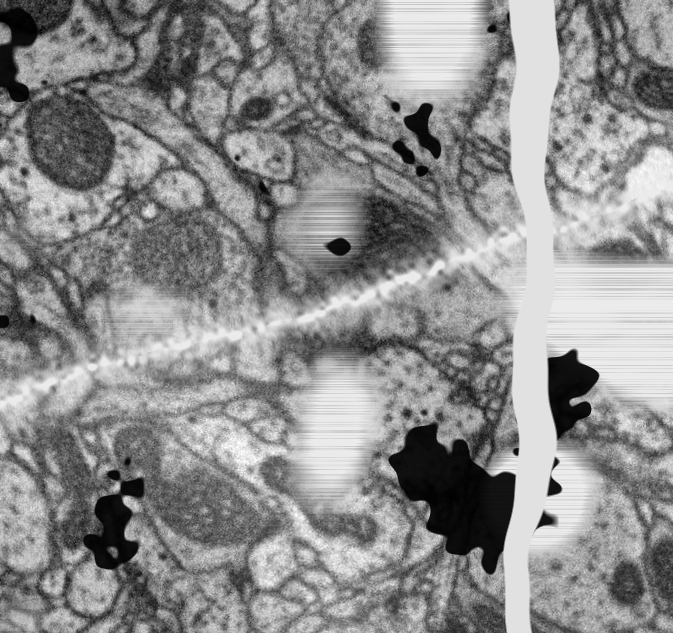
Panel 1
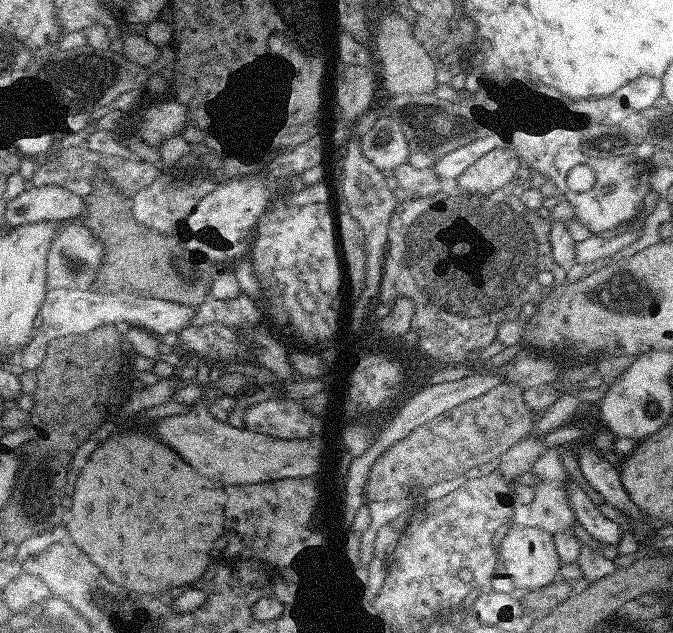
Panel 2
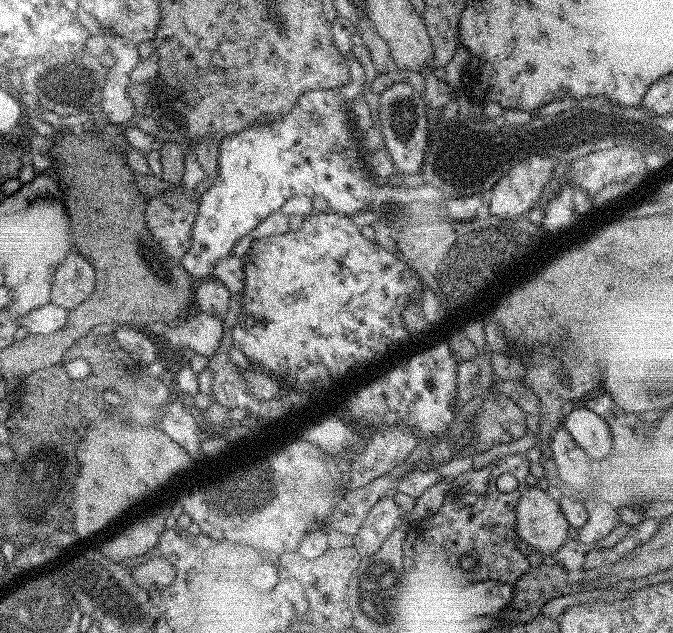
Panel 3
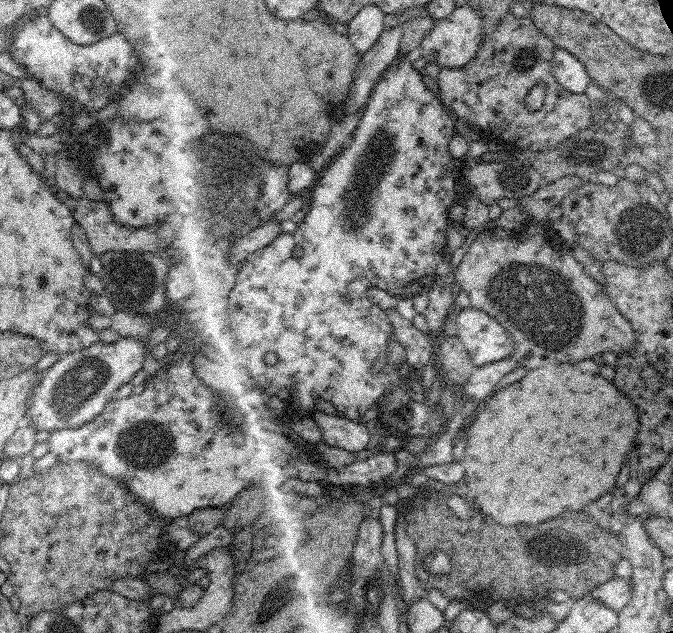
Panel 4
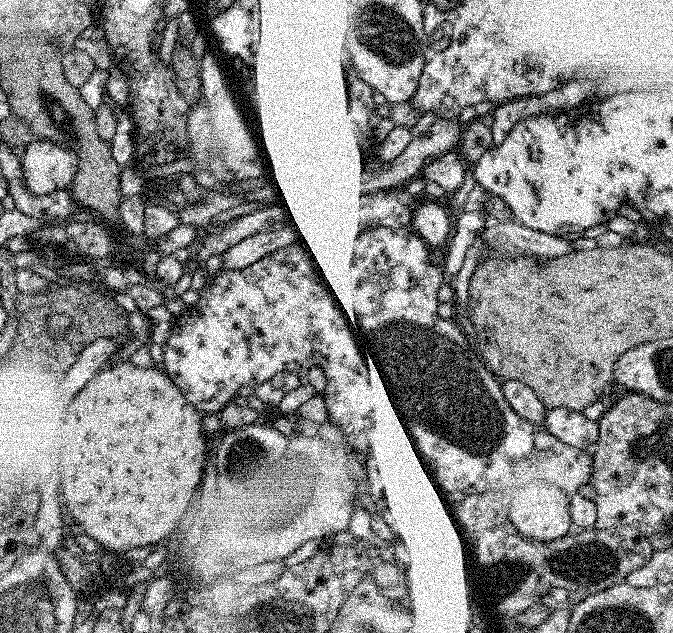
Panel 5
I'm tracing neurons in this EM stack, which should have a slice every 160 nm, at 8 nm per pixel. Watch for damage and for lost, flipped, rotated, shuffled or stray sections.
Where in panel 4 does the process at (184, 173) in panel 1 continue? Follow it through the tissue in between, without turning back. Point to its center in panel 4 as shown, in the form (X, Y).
(104, 234)

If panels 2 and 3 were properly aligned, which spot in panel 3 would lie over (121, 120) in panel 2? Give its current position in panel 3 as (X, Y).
(112, 131)

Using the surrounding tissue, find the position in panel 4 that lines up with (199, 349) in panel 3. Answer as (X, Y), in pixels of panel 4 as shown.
(389, 448)

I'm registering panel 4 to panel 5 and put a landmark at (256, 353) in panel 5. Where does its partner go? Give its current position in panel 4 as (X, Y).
(399, 367)

